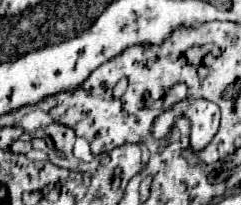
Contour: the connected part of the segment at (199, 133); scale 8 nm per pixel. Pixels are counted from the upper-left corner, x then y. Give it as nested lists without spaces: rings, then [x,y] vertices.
[[[183,98],[167,114],[169,118],[185,116],[191,122],[193,150],[203,150],[219,130],[219,106],[203,98]]]

